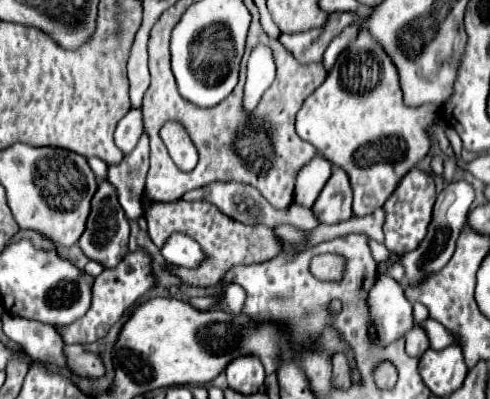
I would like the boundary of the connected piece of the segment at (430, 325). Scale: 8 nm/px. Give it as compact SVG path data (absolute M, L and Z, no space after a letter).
M426 318L424 322L414 322L414 326L422 328L422 330L426 332L426 336L428 336L428 340L430 340L430 346L432 346L434 350L442 350L442 348L446 348L446 346L456 344L456 338L452 338L452 334L446 332L446 328L444 328L440 322L432 320L432 318Z

